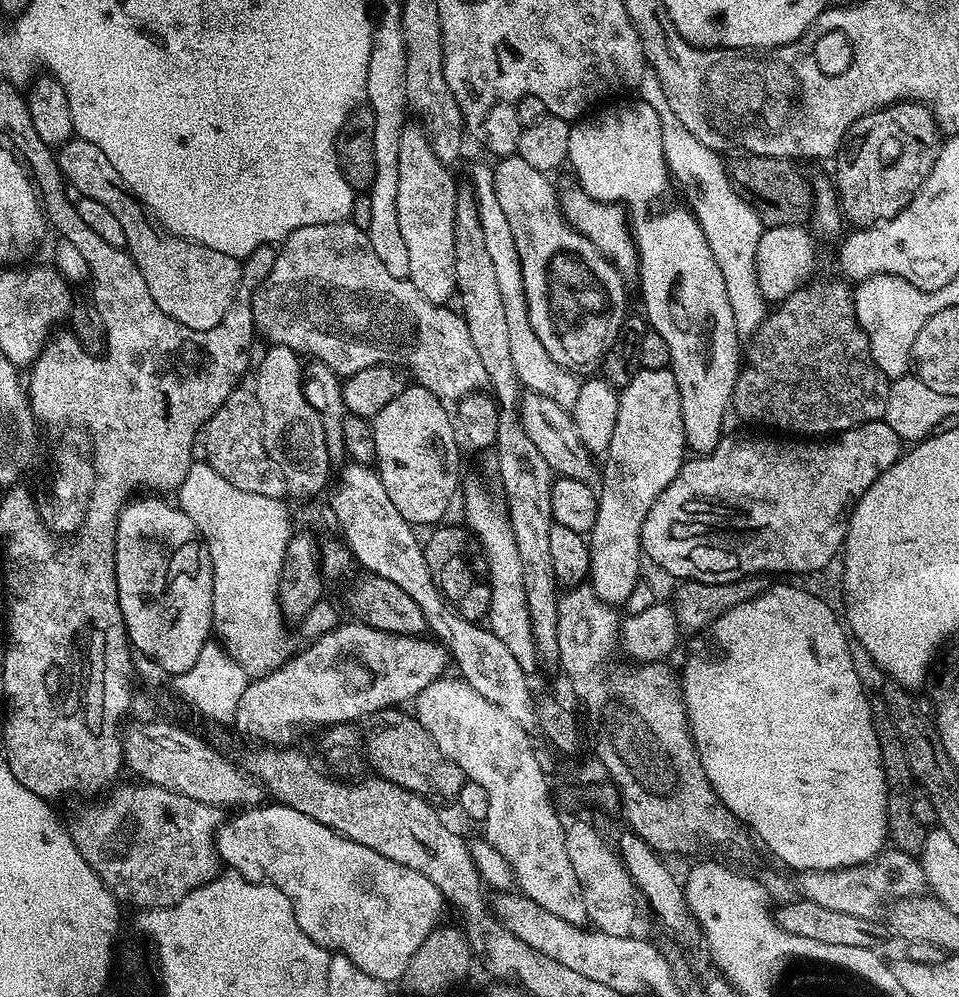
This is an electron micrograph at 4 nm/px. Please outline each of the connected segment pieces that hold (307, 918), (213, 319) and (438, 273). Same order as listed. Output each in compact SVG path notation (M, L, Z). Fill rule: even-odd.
M268 802L229 815L215 832L215 841L218 856L227 867L228 864L232 867L229 869L235 875L256 884L272 884L286 894L306 938L333 953L348 956L350 962L354 962L358 970L366 970L370 978L399 981L418 946L422 946L443 921L440 919L444 916L446 901L430 878L418 874L418 870L410 870L410 866L390 862L390 858L384 858L378 850L370 850L370 846L362 846L285 804Z
M79 138L67 140L56 152L56 161L65 181L73 189L76 187L81 197L102 202L102 206L108 207L114 218L118 218L126 233L124 248L134 258L138 270L142 270L142 278L146 278L146 286L162 314L170 314L174 322L182 322L182 326L190 326L190 330L210 330L222 322L240 289L241 261L237 257L164 231L144 205L125 188L122 174L114 170L114 162L106 158L94 142Z
M405 123L402 130L402 138L398 138L398 230L402 232L402 242L406 244L406 255L410 261L410 270L408 271L408 283L412 284L418 294L422 294L431 303L437 306L444 306L449 303L448 299L453 299L456 290L456 279L454 278L454 210L456 209L456 193L458 191L458 183L452 177L453 169L449 165L443 164L438 158L438 154L434 154L434 150L430 146L427 134L420 127L419 123Z

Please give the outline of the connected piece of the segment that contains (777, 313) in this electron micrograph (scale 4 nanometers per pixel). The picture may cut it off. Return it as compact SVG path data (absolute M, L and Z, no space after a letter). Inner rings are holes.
M843 279L840 280L816 280L800 285L791 292L785 300L779 301L776 308L765 315L764 320L756 327L756 331L750 337L750 343L746 348L746 363L741 367L740 377L732 391L731 411L737 412L744 420L752 424L765 424L768 428L781 428L784 434L799 434L804 438L828 438L833 434L839 434L856 428L859 424L865 424L871 420L882 420L886 414L886 398L888 397L889 379L882 374L882 370L872 360L872 351L868 349L868 335L860 329L856 320L856 304L852 300L853 289Z

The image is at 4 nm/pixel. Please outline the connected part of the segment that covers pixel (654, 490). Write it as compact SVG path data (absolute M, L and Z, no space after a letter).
M671 367L662 370L640 368L618 393L620 401L613 437L610 438L608 451L602 456L604 477L600 480L600 488L598 484L596 517L592 523L592 531L586 536L590 550L590 570L587 579L594 594L598 594L602 602L613 606L624 606L630 598L630 592L642 578L640 535L642 526L646 522L646 514L650 514L650 506L658 498L658 494L662 494L662 490L666 490L670 482L674 482L678 470L684 465L686 445L682 426L682 398L678 398L678 382L674 378Z

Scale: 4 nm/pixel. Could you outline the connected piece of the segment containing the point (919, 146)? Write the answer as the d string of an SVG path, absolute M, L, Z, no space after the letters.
M898 100L879 108L876 112L866 114L850 126L840 143L840 151L834 157L836 176L834 183L840 194L840 210L845 221L852 226L867 226L880 220L894 218L914 198L914 194L926 182L930 170L942 147L942 129L936 116L927 104L918 100Z

